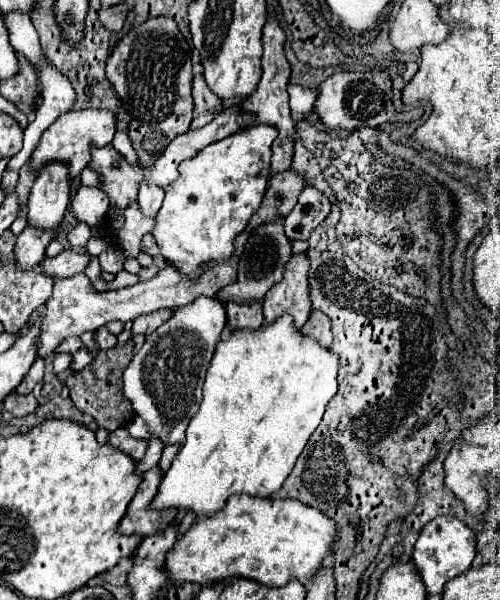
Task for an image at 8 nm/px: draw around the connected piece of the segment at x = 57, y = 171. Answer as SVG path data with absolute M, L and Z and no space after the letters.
M63 163L47 165L39 171L27 201L27 221L37 229L61 225L69 205L69 177Z

